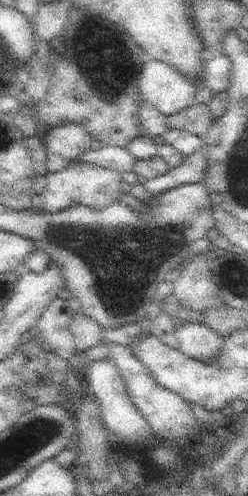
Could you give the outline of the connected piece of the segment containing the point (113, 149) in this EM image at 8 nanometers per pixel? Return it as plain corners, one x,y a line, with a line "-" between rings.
104,146
98,151
90,149
82,153
77,161
86,165
112,169
120,174
134,172
137,163
134,155
127,148
118,146

